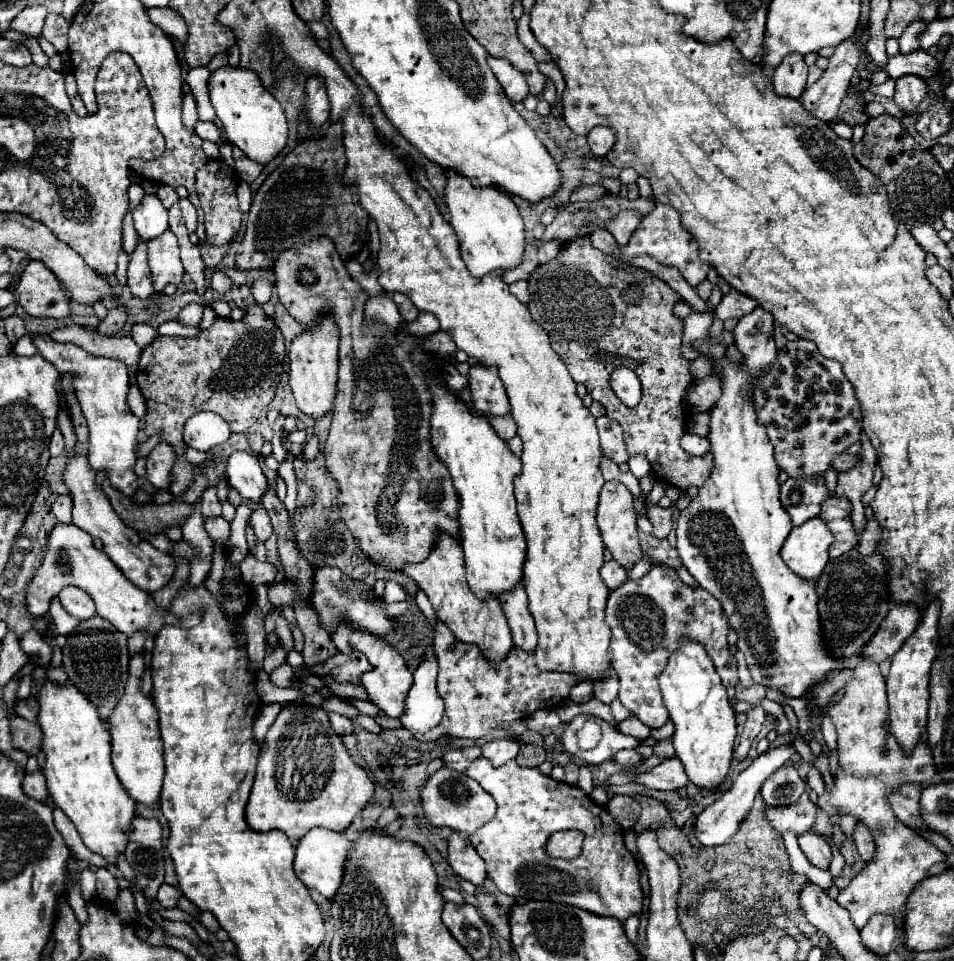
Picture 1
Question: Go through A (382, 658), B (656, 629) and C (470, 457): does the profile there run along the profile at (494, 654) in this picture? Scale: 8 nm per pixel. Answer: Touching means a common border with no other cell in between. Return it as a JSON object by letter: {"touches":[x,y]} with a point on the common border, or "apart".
{"A":"apart","B":"apart","C":{"touches":[466,577]}}

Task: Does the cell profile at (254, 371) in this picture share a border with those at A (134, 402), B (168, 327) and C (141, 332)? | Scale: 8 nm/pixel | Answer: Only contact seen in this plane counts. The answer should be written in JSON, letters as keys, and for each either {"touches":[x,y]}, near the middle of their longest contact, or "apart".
{"A":{"touches":[143,396]},"B":{"touches":[179,336]},"C":{"touches":[150,343]}}

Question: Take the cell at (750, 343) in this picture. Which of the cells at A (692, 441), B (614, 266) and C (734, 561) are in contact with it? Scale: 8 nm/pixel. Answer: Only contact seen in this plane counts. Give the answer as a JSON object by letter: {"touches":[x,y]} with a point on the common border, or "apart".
{"A":"apart","B":"apart","C":{"touches":[749,373]}}

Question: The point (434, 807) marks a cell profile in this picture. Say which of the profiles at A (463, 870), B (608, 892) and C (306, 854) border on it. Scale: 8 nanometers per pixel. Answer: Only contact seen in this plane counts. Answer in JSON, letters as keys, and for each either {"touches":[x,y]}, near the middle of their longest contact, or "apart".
{"A":{"touches":[460,833]},"B":{"touches":[489,795]},"C":"apart"}

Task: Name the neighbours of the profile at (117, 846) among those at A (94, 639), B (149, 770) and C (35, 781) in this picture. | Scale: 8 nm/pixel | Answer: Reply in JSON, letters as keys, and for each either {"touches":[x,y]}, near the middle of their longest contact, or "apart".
{"A":{"touches":[88,700]},"B":{"touches":[113,765]},"C":{"touches":[45,783]}}

